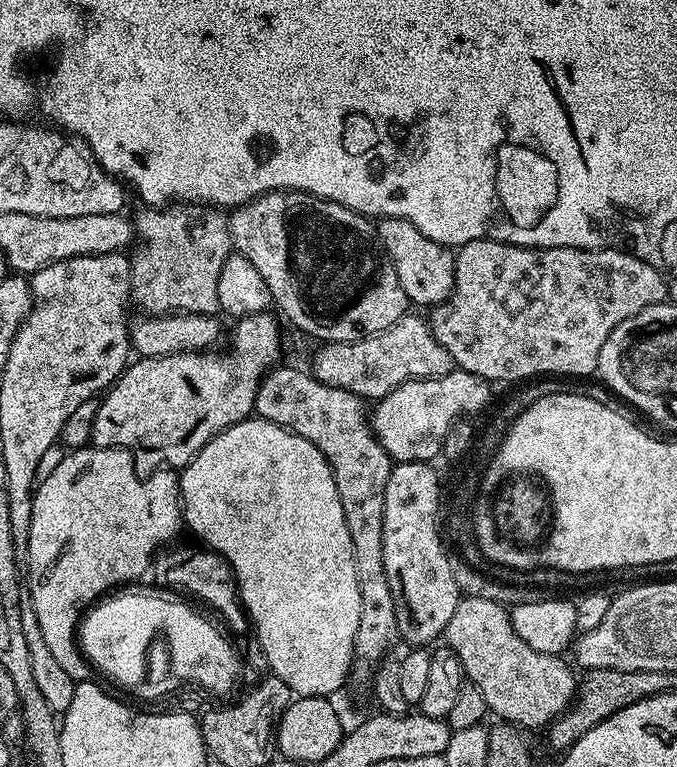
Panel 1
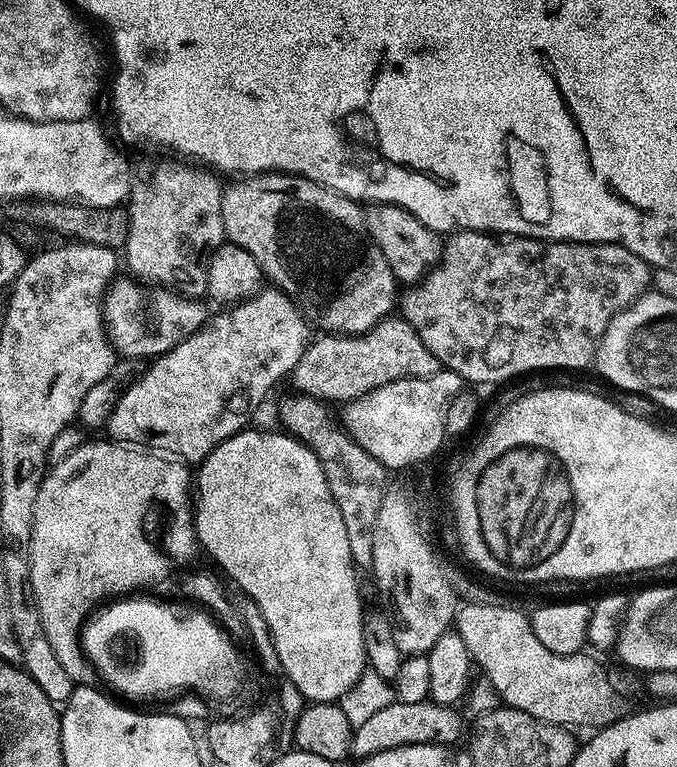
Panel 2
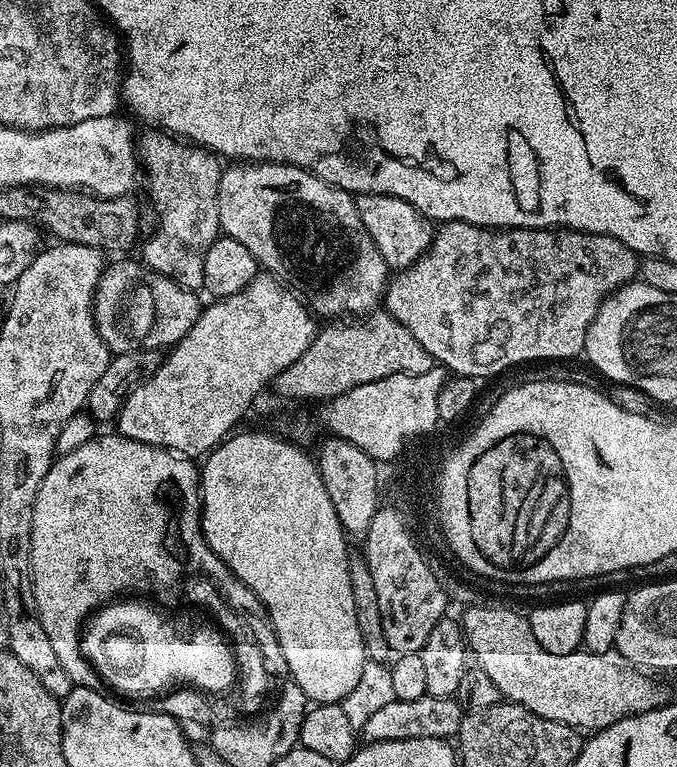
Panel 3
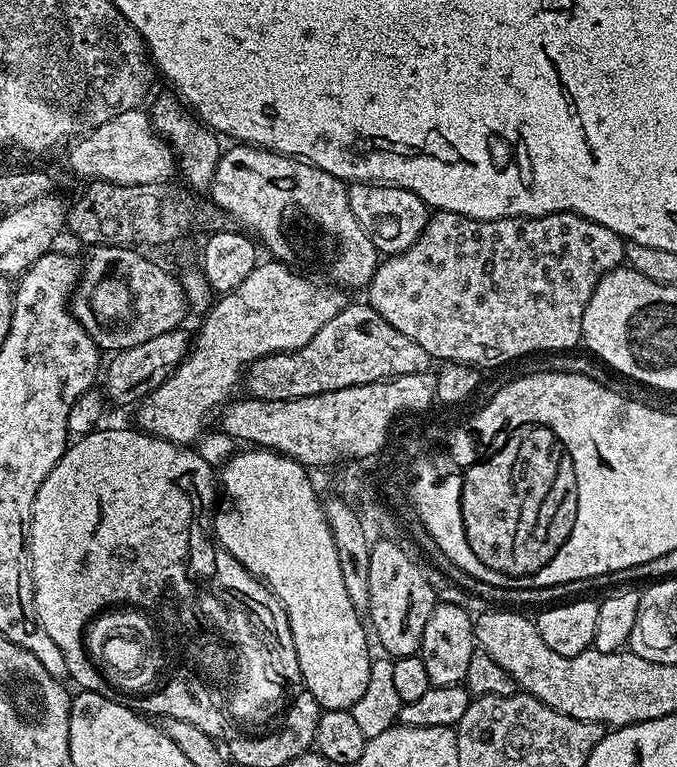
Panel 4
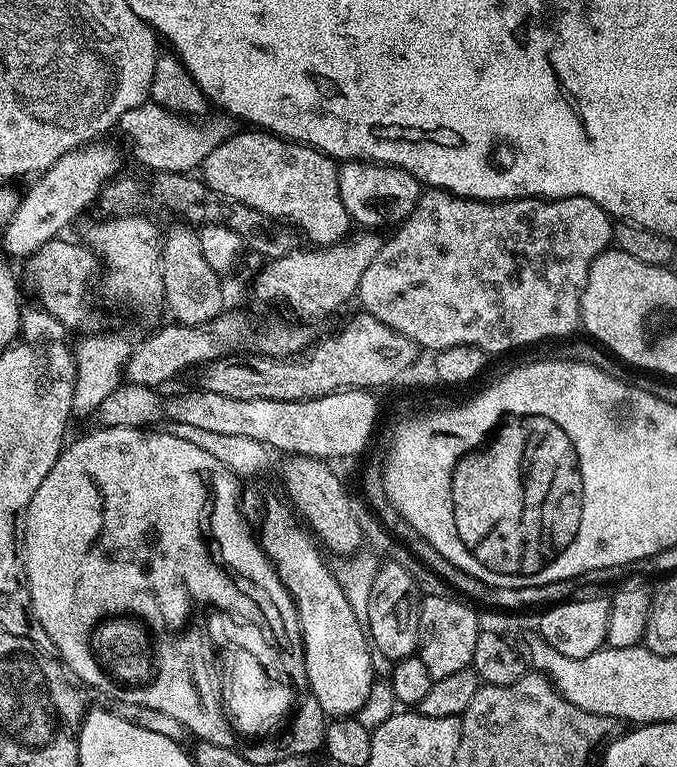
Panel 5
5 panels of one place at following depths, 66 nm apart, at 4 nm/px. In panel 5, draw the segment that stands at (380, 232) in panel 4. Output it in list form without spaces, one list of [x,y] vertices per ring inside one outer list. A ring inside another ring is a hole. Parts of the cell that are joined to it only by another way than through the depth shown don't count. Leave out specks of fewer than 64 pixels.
[[[349,160],[339,165],[336,178],[338,180],[338,194],[342,200],[342,206],[346,208],[349,221],[361,224],[364,230],[380,230],[383,224],[399,225],[408,219],[416,210],[416,201],[422,195],[422,185],[414,179],[409,172],[403,172],[400,168],[389,168],[382,164],[373,164],[363,160]]]

